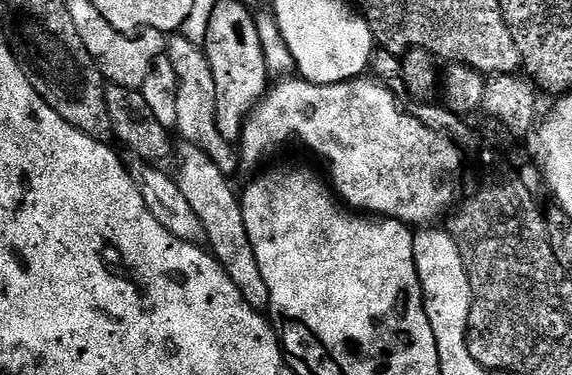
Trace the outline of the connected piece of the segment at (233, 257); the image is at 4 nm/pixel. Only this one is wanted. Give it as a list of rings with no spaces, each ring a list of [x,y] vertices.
[[[183,143],[180,146],[180,149],[179,146],[177,149],[177,161],[179,157],[177,180],[181,187],[181,195],[185,195],[185,199],[189,202],[189,207],[193,207],[193,215],[197,215],[197,219],[201,221],[206,244],[211,244],[209,246],[210,252],[215,260],[219,262],[221,268],[229,275],[229,279],[233,279],[233,287],[237,287],[237,291],[241,291],[245,303],[249,303],[260,311],[266,310],[268,308],[269,287],[265,287],[265,278],[261,275],[261,267],[257,267],[257,255],[253,255],[253,243],[249,243],[249,235],[245,231],[243,206],[237,193],[231,190],[231,185],[227,182],[230,181],[228,174],[223,173],[209,159],[207,153],[198,149],[196,145]]]

